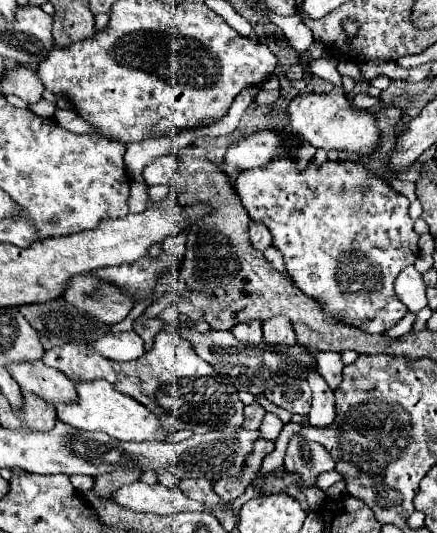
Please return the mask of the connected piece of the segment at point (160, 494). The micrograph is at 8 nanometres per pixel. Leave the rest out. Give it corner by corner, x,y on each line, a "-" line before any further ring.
141,481
123,485
115,491
113,501
135,513
153,513
153,515
177,515
183,511
205,511
203,503
189,499
181,487
167,489
159,483
145,485

